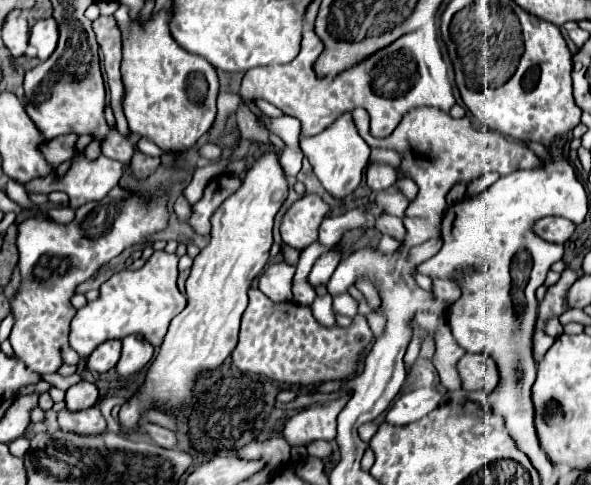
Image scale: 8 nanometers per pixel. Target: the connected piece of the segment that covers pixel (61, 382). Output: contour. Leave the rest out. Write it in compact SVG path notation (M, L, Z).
M55 372L55 374L47 374L47 376L43 376L43 380L51 382L51 386L57 386L57 388L61 388L61 390L67 390L69 386L81 382L83 378L81 378L79 374L73 374L73 376L59 376L59 374Z

